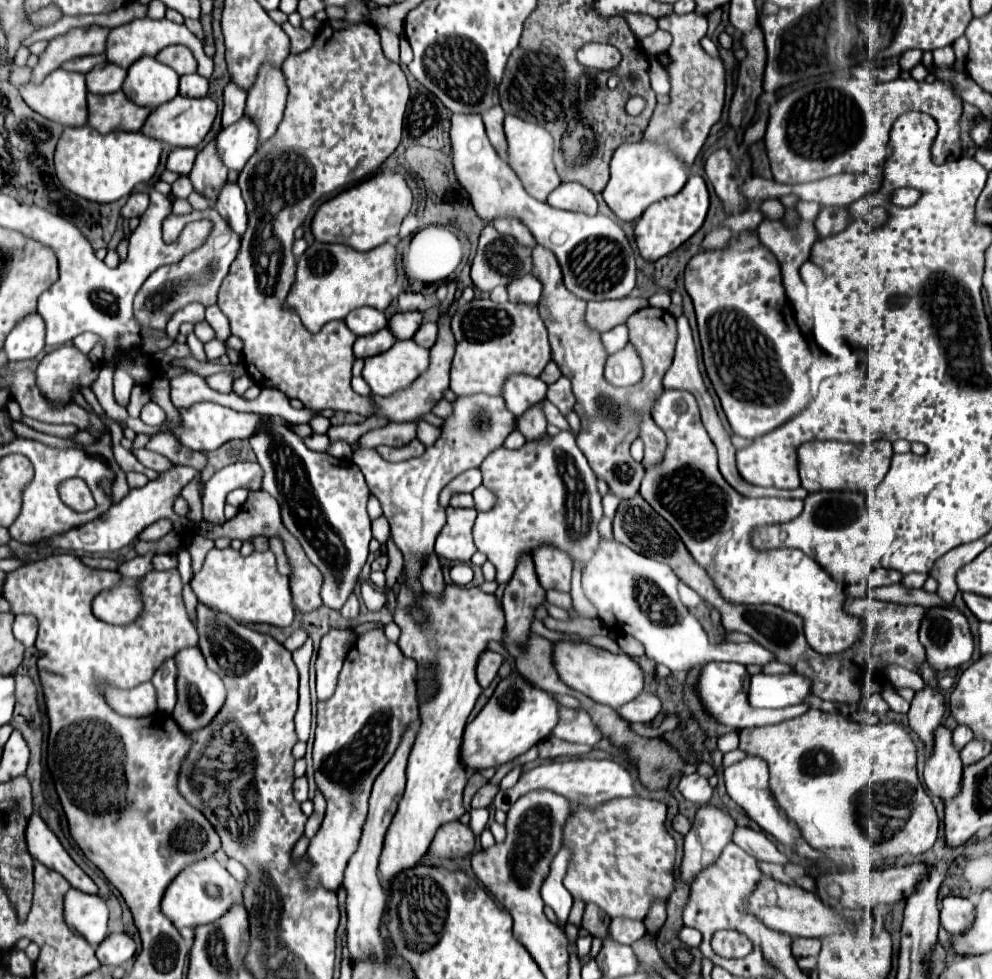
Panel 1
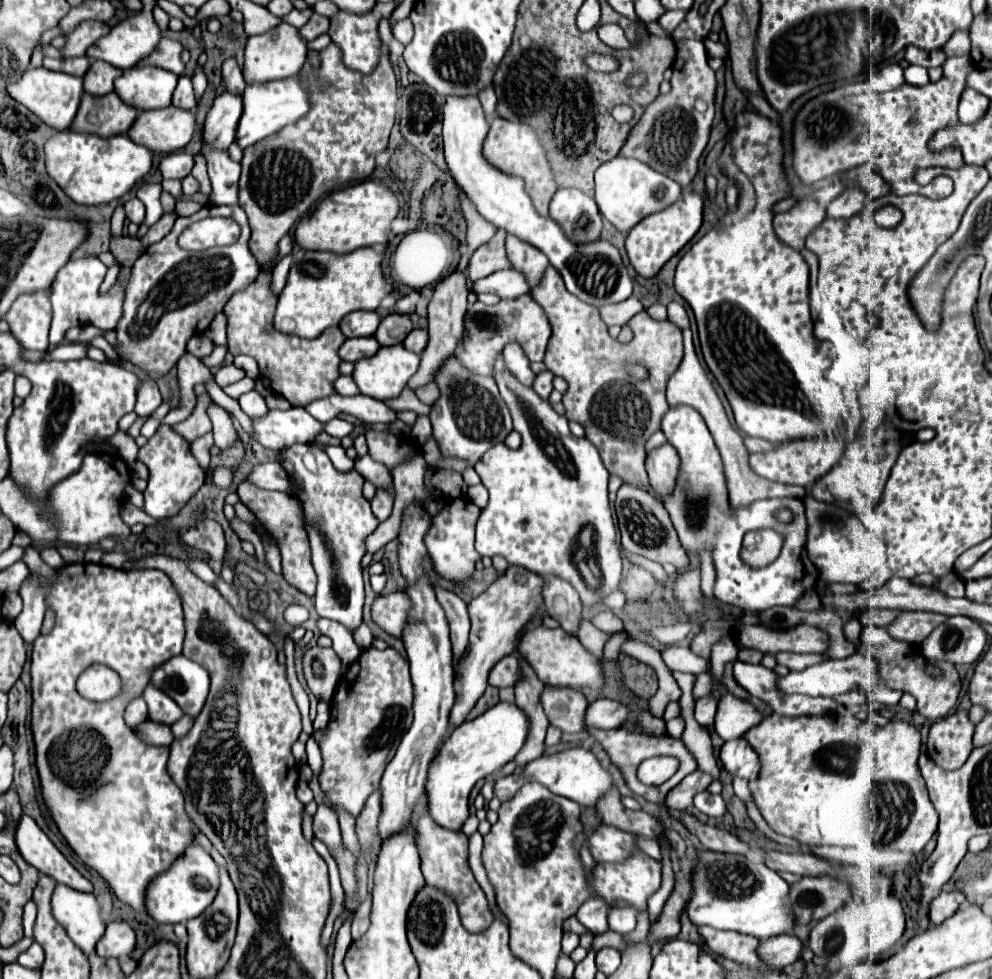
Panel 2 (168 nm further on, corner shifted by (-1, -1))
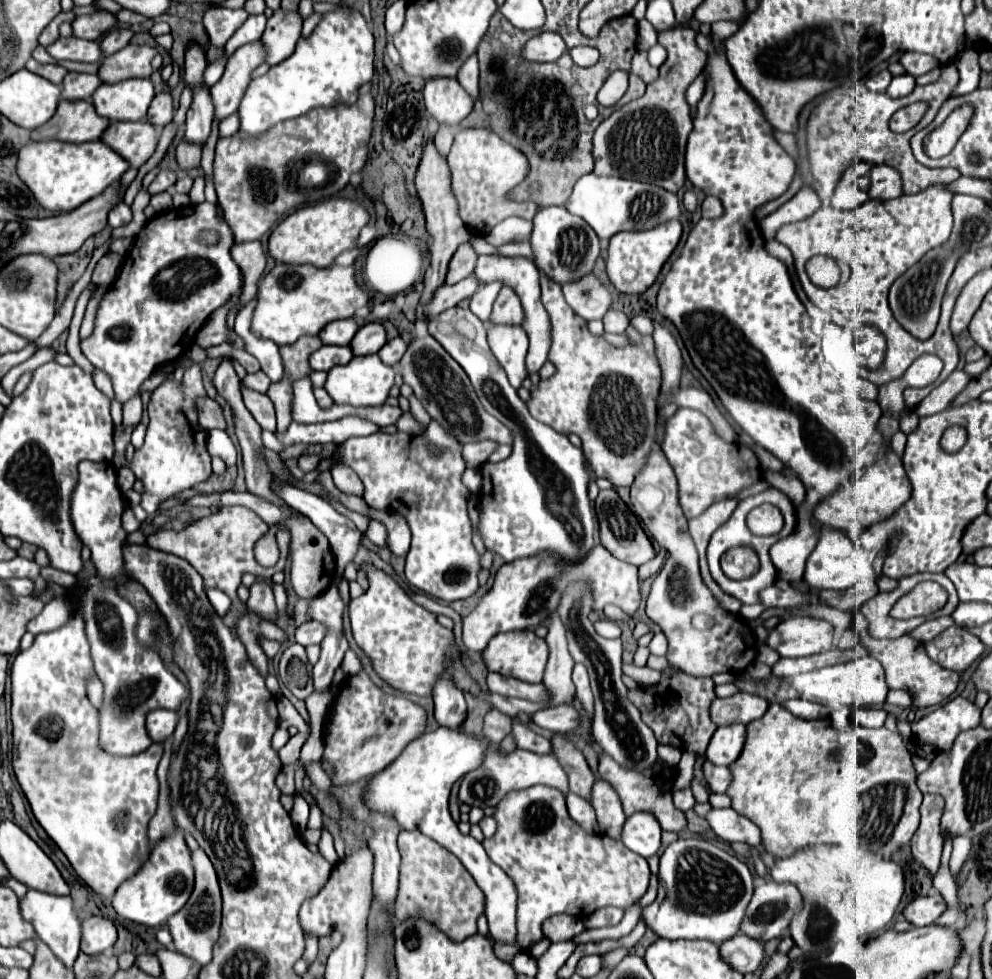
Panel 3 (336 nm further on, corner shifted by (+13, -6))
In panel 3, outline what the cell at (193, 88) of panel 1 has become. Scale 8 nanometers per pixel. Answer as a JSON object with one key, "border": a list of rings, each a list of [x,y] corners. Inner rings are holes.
{"border":[[[160,92],[156,94],[156,98],[150,104],[148,110],[148,122],[154,124],[156,128],[166,126],[168,122],[172,122],[174,118],[174,102],[172,102],[172,94],[170,92]]]}

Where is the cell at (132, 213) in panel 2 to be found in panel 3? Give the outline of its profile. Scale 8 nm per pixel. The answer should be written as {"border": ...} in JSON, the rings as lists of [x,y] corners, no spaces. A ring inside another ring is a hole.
{"border":[[[124,202],[116,204],[116,206],[110,210],[110,214],[108,214],[108,224],[110,224],[112,228],[124,226],[124,224],[128,224],[130,220],[132,220],[132,210],[130,210],[130,206],[124,204]]]}

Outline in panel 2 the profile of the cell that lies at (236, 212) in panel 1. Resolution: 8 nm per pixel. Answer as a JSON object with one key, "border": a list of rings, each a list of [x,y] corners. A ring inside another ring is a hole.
{"border":[[[202,139],[202,155],[204,155],[206,163],[208,163],[208,175],[210,175],[210,181],[212,181],[210,201],[214,205],[236,205],[236,181],[240,179],[240,163],[230,159],[228,149],[224,149],[224,151],[214,149],[214,147],[206,145],[204,139]]]}

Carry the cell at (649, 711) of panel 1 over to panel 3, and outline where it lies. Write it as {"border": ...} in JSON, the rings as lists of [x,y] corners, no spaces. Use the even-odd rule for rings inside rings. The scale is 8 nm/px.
{"border":[[[568,704],[568,706],[554,706],[554,708],[548,708],[548,710],[540,710],[532,716],[534,724],[538,724],[540,728],[546,728],[546,730],[552,730],[552,732],[560,732],[560,734],[568,734],[568,732],[574,732],[580,724],[580,716],[578,716],[578,710]]]}

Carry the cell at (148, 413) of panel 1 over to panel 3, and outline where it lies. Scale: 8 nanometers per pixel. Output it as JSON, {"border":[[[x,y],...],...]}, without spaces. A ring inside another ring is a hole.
{"border":[[[202,202],[202,204],[196,204],[196,206],[180,206],[180,208],[172,208],[172,210],[174,210],[174,212],[162,212],[162,214],[158,214],[158,216],[154,216],[154,218],[140,230],[140,234],[136,236],[134,248],[132,248],[130,254],[126,254],[126,258],[124,258],[124,264],[122,264],[122,268],[120,268],[118,278],[112,282],[110,290],[106,292],[104,300],[100,302],[100,310],[98,310],[98,314],[96,314],[96,316],[98,316],[98,324],[96,324],[96,328],[94,328],[92,336],[86,338],[86,340],[82,340],[82,354],[92,362],[92,366],[102,368],[102,370],[108,372],[108,376],[112,378],[112,384],[114,384],[114,400],[120,402],[120,404],[126,404],[130,398],[134,398],[134,396],[140,394],[142,382],[154,374],[154,370],[158,368],[158,364],[166,364],[170,358],[176,360],[176,358],[180,358],[182,354],[186,354],[188,340],[196,338],[196,334],[198,334],[198,330],[202,328],[202,324],[206,322],[206,318],[208,318],[216,308],[224,306],[224,304],[238,292],[238,288],[240,288],[240,268],[238,268],[238,264],[232,260],[232,254],[230,254],[232,244],[234,244],[234,234],[232,234],[232,230],[230,230],[230,226],[218,216],[216,206],[210,204],[210,202]],[[200,230],[218,230],[222,238],[220,238],[220,242],[218,242],[216,246],[200,246],[200,244],[194,240],[194,238],[196,238],[196,232],[200,232]]]}

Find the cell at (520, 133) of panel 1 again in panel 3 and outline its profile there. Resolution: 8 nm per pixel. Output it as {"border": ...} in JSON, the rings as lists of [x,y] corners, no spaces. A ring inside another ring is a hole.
{"border":[[[468,128],[458,132],[448,154],[448,166],[452,172],[452,190],[458,200],[460,218],[464,224],[480,230],[480,234],[490,232],[508,216],[534,218],[538,212],[538,206],[534,202],[514,202],[508,198],[508,192],[526,178],[528,162],[520,150],[510,146],[492,130]]]}

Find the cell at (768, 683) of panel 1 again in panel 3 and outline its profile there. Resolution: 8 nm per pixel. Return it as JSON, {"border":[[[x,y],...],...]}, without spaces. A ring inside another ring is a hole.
{"border":[[[864,656],[864,658],[856,658],[844,664],[834,664],[834,666],[826,666],[826,668],[818,668],[814,672],[806,672],[806,674],[798,674],[792,676],[790,686],[798,692],[800,698],[806,698],[810,702],[818,702],[824,706],[880,706],[886,702],[886,682],[884,682],[884,672],[882,666],[876,658],[872,656]]]}

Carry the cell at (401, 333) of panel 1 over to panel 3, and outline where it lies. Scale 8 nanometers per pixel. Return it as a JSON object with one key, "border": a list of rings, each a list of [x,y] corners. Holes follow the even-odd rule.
{"border":[[[370,322],[356,332],[356,338],[350,342],[350,348],[354,356],[368,356],[376,354],[384,344],[386,344],[384,326],[380,322]]]}

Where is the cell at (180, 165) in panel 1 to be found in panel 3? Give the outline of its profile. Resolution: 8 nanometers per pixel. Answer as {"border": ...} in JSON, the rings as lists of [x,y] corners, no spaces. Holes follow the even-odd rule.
{"border":[[[160,168],[160,172],[156,174],[154,182],[150,184],[148,192],[150,192],[150,194],[158,194],[158,192],[166,192],[166,190],[170,190],[170,188],[174,186],[176,178],[178,178],[178,176],[176,176],[176,172],[174,172],[174,170],[168,170],[168,168]]]}

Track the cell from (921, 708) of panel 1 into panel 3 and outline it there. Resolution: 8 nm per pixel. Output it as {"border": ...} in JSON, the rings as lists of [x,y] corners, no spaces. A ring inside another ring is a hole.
{"border":[[[853,614],[853,629],[858,638],[860,638],[860,646],[864,646],[870,656],[878,658],[878,662],[882,664],[884,668],[884,674],[886,674],[886,684],[890,690],[906,690],[912,700],[914,700],[914,706],[916,708],[930,708],[930,706],[938,706],[940,702],[944,702],[958,686],[958,674],[956,672],[950,672],[942,666],[938,666],[936,662],[932,662],[926,652],[924,652],[924,646],[922,642],[918,640],[912,640],[910,636],[900,636],[900,638],[894,638],[894,640],[876,640],[868,634],[866,630],[866,620],[862,614]]]}

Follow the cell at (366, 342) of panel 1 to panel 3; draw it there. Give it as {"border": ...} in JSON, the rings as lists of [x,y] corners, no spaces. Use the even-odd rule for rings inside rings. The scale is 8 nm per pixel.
{"border":[[[322,346],[322,350],[316,350],[310,356],[310,366],[312,370],[324,370],[328,372],[330,368],[338,364],[346,364],[354,358],[350,346]]]}

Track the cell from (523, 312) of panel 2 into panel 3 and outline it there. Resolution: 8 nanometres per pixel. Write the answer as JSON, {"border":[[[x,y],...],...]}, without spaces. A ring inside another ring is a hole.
{"border":[[[502,288],[492,314],[488,318],[488,324],[504,324],[504,326],[522,326],[524,324],[524,308],[520,306],[518,296],[510,288]]]}

